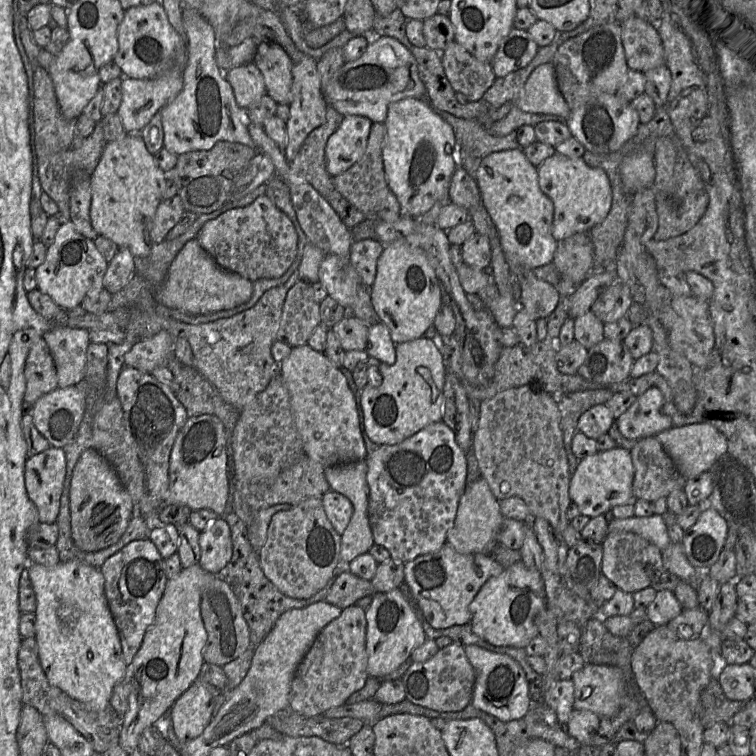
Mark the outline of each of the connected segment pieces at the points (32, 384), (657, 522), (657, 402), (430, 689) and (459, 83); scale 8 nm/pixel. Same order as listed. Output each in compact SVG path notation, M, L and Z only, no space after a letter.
M43 338L31 346L24 365L26 388L24 403L32 406L41 396L58 387L58 378L50 349Z
M662 515L632 516L625 519L614 518L607 525L607 533L617 531L636 533L656 545L661 551L671 543Z
M657 388L648 389L616 420L620 433L627 439L639 441L671 428L672 419L664 413L664 406L665 399L661 391Z
M452 643L425 662L412 662L401 680L408 701L436 711L458 712L472 702L476 672L466 657L464 646Z
M456 41L441 52L446 77L457 94L463 94L469 102L483 99L496 76L490 62L481 61Z

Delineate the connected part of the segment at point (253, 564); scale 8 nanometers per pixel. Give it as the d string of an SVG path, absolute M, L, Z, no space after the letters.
M227 511L223 517L230 527L232 537L232 556L221 572L221 577L231 586L238 597L243 615L250 630L250 647L257 648L273 628L276 620L290 609L304 608L318 601L325 600L336 576L343 568L337 568L327 584L315 595L307 599L295 599L283 594L264 574L257 553L252 548L247 534L248 525L234 511Z

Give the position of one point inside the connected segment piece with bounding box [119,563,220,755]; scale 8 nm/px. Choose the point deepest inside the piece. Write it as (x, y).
(169, 661)

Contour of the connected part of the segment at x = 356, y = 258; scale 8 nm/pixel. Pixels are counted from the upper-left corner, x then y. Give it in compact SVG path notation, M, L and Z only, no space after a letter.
M377 239L361 240L351 245L350 263L367 288L375 282L377 262L383 251L384 246Z

